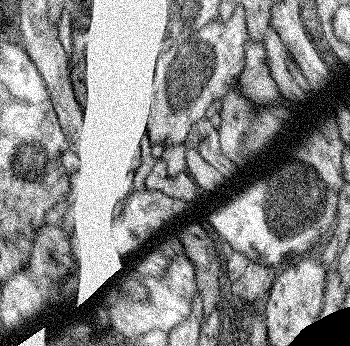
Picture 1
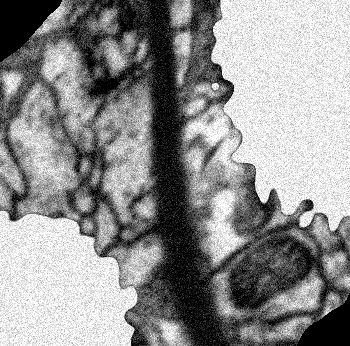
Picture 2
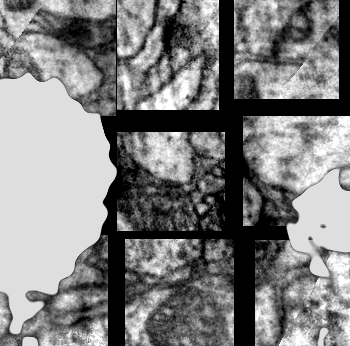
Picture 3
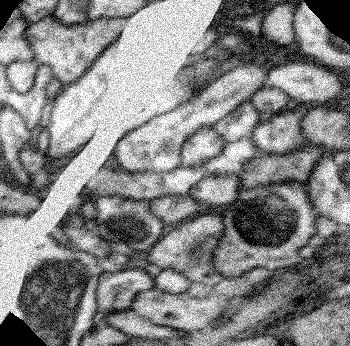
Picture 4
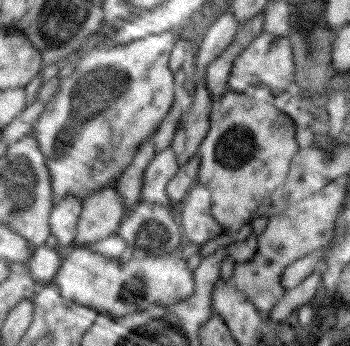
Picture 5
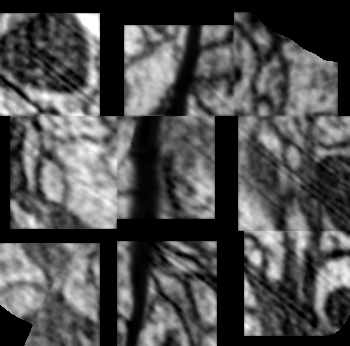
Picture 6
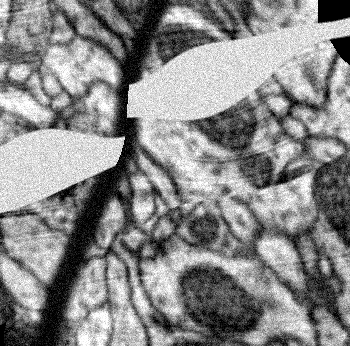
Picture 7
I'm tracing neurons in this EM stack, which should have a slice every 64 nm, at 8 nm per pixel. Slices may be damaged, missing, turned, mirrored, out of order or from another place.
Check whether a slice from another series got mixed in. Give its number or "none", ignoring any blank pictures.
3

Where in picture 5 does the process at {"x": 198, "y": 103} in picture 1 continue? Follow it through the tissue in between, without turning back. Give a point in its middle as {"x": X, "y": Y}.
{"x": 87, "y": 279}

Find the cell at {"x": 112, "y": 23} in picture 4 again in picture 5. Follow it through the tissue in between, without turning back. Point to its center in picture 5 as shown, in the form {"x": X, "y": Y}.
{"x": 16, "y": 191}

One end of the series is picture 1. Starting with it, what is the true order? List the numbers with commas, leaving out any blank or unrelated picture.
1, 7, 2, 5, 6, 4

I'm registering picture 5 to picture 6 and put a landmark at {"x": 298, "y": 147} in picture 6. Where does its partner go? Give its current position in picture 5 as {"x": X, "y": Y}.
{"x": 52, "y": 80}

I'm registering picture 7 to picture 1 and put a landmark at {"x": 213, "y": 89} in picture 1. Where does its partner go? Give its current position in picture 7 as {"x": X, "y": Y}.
{"x": 244, "y": 272}

